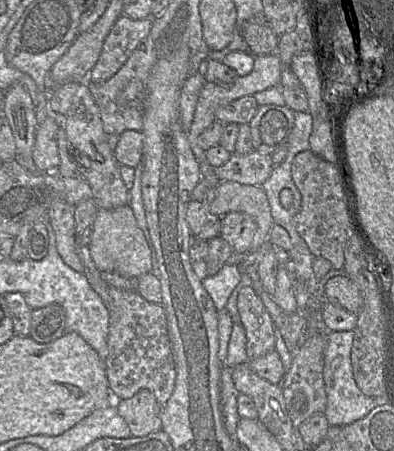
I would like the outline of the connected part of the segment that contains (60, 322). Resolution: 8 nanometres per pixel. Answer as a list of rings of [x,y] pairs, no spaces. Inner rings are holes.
[[[60,304],[32,310],[29,337],[38,343],[49,343],[66,333],[65,311]]]

